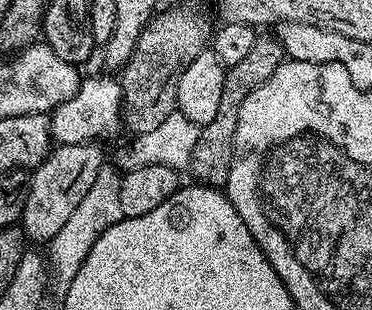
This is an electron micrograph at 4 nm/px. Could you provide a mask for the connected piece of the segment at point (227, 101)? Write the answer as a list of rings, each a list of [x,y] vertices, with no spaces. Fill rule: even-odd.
[[[256,35],[253,46],[249,49],[249,54],[245,54],[245,58],[241,58],[241,62],[230,65],[227,68],[227,77],[225,78],[225,90],[221,90],[221,103],[217,109],[217,115],[207,124],[202,125],[197,138],[197,146],[193,146],[193,158],[191,159],[190,175],[195,175],[194,179],[198,183],[208,188],[222,189],[226,185],[229,178],[229,170],[233,166],[233,154],[235,153],[235,135],[237,134],[237,114],[241,114],[241,102],[245,102],[245,98],[249,98],[249,94],[253,90],[257,90],[257,86],[261,86],[261,82],[265,82],[273,74],[273,70],[277,70],[277,66],[281,66],[285,59],[283,44],[279,41],[278,35],[263,36]]]

